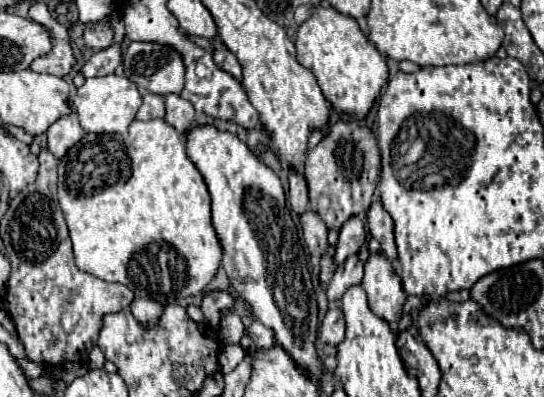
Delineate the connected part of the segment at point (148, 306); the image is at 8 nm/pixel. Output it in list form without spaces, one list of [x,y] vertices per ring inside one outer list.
[[[135,298],[129,308],[131,308],[133,316],[137,316],[137,320],[141,320],[141,324],[153,324],[153,320],[157,320],[157,316],[161,316],[163,306],[157,304],[155,300]]]

